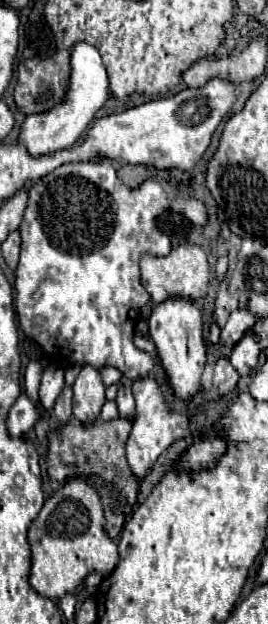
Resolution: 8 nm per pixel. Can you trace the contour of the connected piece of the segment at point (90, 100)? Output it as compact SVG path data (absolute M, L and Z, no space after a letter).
M77 41L71 47L71 77L63 101L53 109L49 109L47 113L29 115L21 125L19 141L27 147L27 151L33 157L67 149L81 137L81 133L89 127L95 113L103 107L107 99L109 99L109 79L99 51L85 41Z

